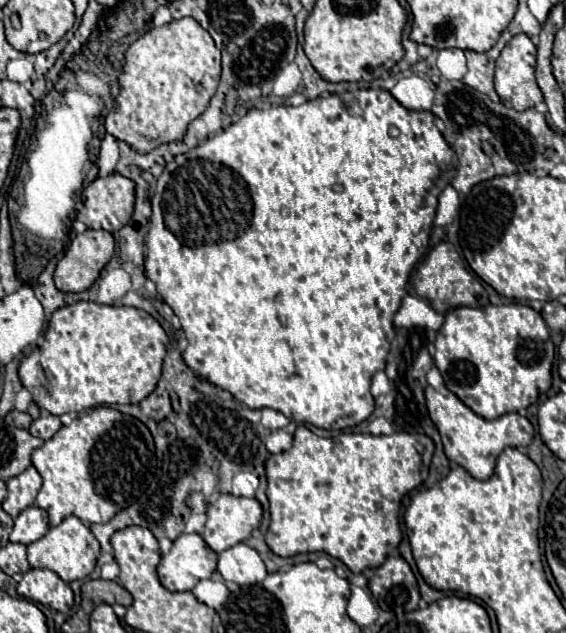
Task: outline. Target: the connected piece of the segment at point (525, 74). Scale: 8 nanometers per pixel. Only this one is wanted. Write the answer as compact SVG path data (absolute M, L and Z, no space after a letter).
M515 35L505 49L501 51L499 59L497 59L497 67L495 67L495 91L501 97L501 101L505 105L511 105L517 111L523 109L531 109L535 107L539 101L543 101L541 89L535 81L535 55L537 49L533 45L533 41L527 35Z

